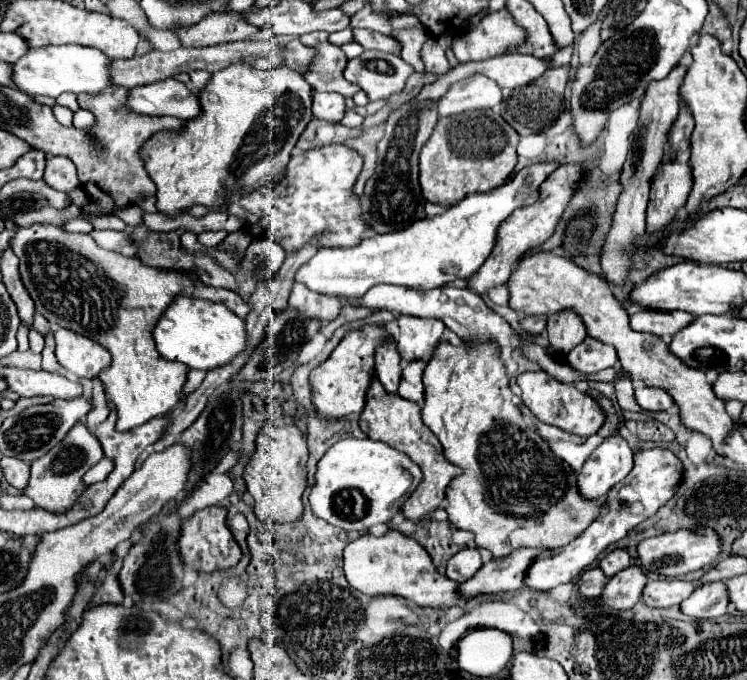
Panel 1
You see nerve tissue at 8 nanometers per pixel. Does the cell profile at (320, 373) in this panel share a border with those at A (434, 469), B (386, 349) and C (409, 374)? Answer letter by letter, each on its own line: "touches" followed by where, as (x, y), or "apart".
A: touches (366, 393)
B: touches (375, 352)
C: apart

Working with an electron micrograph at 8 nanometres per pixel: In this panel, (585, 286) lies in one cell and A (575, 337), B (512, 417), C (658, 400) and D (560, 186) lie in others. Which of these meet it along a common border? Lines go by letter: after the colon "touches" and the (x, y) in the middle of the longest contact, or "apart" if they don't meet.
A: touches (577, 313)
B: apart
C: touches (664, 390)
D: touches (517, 262)

